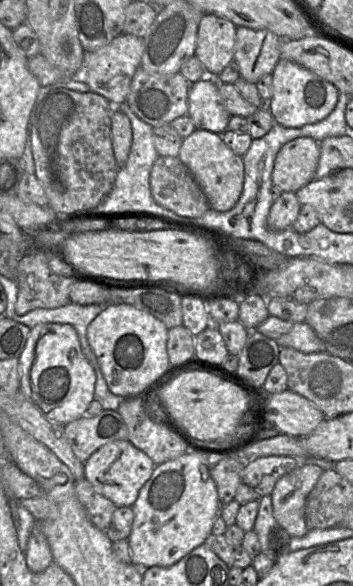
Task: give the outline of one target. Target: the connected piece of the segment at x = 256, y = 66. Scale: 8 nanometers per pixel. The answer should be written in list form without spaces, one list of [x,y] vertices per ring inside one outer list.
[[[237,26],[235,32],[235,51],[233,59],[239,66],[240,77],[256,84],[264,75],[271,74],[281,59],[282,39],[267,29],[251,29]]]

